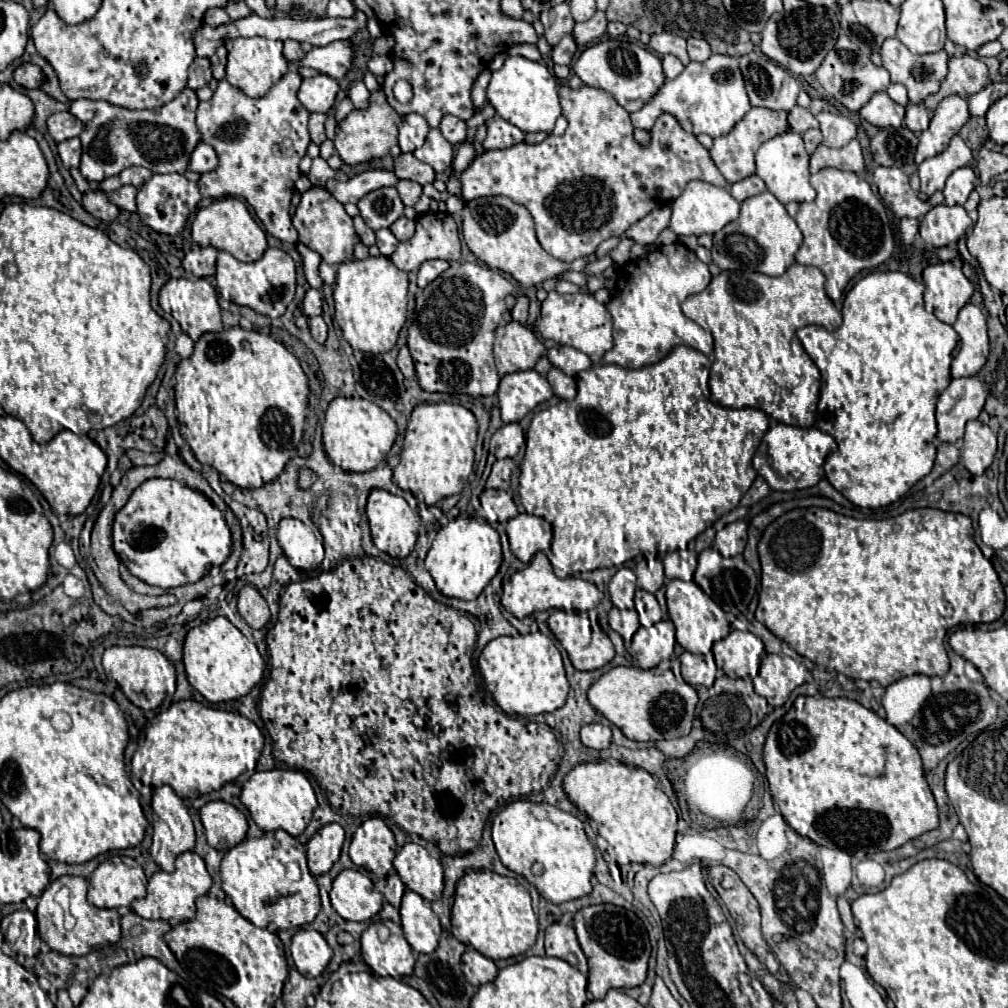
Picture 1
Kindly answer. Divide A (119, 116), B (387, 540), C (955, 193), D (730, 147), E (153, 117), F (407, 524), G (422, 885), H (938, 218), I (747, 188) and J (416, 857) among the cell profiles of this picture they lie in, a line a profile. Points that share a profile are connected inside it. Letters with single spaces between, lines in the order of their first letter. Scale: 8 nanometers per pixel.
A E
B F
C
D
G J
H
I

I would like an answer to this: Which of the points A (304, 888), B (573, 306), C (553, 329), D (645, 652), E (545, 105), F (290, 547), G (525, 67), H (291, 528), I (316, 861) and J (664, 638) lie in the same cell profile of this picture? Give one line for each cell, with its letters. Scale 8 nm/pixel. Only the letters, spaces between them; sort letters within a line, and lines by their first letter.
A
B C
D J
E G
F H
I

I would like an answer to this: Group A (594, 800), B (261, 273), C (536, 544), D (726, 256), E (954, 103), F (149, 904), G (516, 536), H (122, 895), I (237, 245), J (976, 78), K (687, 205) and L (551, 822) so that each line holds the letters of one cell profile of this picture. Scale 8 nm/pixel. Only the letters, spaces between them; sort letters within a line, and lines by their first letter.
A
B
C G
D
E
F
H
I
J
K
L

